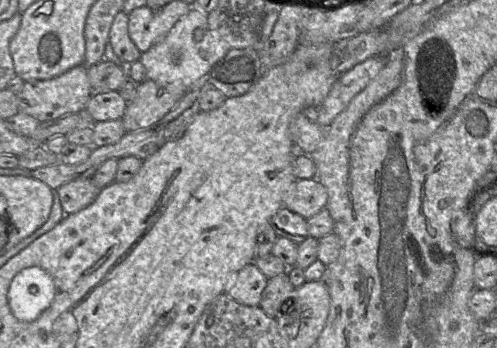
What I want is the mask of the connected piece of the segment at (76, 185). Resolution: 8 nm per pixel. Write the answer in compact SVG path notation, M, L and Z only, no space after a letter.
M92 177L75 179L57 188L60 204L66 215L76 213L90 205L100 190Z

